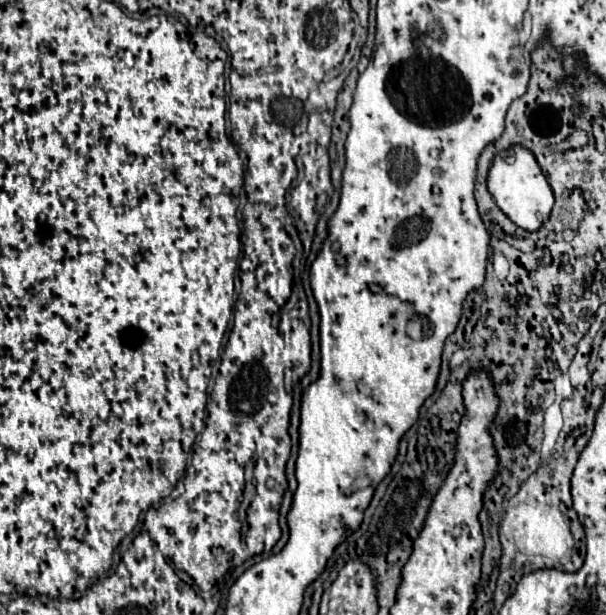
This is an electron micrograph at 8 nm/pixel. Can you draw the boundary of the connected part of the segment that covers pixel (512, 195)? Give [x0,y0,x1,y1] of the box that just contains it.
[487,145,553,231]

